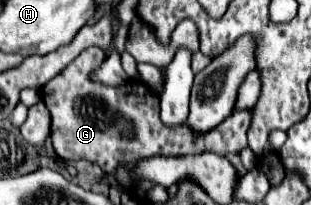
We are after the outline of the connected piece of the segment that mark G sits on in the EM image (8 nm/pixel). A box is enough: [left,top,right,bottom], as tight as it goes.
[43,47,251,173]

